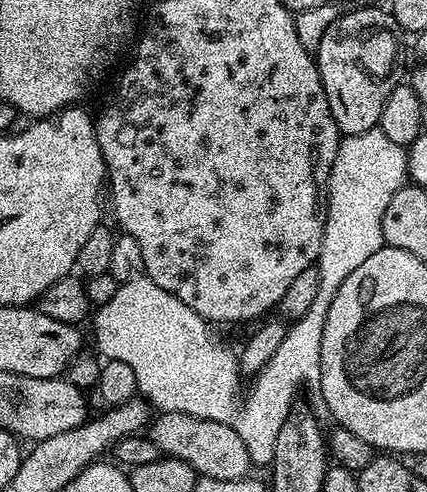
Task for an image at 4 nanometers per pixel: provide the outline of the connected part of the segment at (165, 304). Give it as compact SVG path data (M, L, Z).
M375 127L359 135L344 135L337 147L332 173L329 176L328 218L325 220L323 246L315 267L319 270L319 294L315 294L315 302L299 319L288 325L279 350L263 366L261 372L252 377L253 385L241 404L241 379L243 373L239 367L239 356L216 336L214 329L191 306L183 306L175 294L167 294L163 286L155 286L148 276L138 274L134 280L118 283L111 302L100 305L92 313L93 340L102 352L105 360L127 362L131 370L135 370L137 391L158 413L182 412L195 418L207 418L215 422L231 424L233 429L243 438L243 446L247 446L247 454L254 465L272 465L275 450L275 438L279 438L279 426L287 418L295 401L297 391L304 384L316 385L321 379L321 351L323 350L323 326L327 322L327 312L331 308L339 286L356 267L361 266L371 256L384 247L382 238L382 222L384 211L391 202L396 190L408 181L408 153L404 145L391 141L391 138Z

